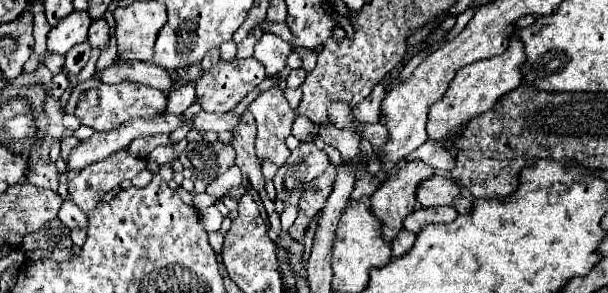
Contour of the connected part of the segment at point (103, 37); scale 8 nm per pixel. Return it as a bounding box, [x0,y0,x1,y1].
[88,18,110,48]

